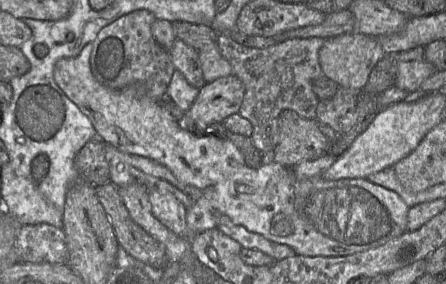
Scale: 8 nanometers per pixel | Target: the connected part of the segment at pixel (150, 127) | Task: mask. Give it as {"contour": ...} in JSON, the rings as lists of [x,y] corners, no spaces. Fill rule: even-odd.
{"contour":[[[88,43],[78,56],[58,60],[54,67],[55,82],[90,119],[97,138],[122,152],[157,161],[166,166],[179,181],[203,191],[203,196],[187,209],[186,222],[190,232],[196,234],[217,228],[216,212],[220,212],[250,232],[260,234],[272,242],[288,245],[296,255],[339,257],[378,247],[407,231],[410,207],[396,192],[376,185],[367,178],[329,181],[314,177],[299,180],[290,167],[275,162],[272,153],[262,154],[259,168],[250,168],[241,151],[231,141],[214,135],[195,134],[166,112],[160,102],[142,95],[135,86],[113,90],[100,84],[90,67],[92,50],[92,43]]]}

